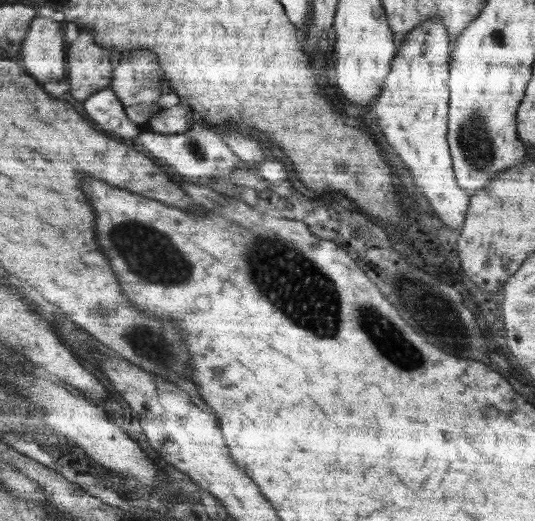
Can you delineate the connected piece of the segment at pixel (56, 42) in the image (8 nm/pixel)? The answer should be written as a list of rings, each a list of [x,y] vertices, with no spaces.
[[[36,16],[22,40],[19,61],[40,85],[54,83],[66,73],[67,47],[60,23]]]

